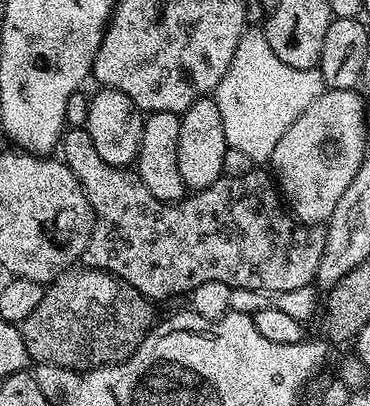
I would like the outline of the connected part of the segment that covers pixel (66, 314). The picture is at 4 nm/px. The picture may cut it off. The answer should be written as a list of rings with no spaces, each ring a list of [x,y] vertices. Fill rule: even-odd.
[[[73,267],[48,282],[42,303],[19,326],[33,362],[87,371],[124,361],[146,339],[154,324],[153,302],[130,283],[100,269]]]

